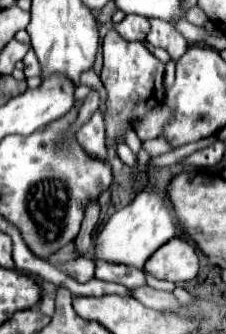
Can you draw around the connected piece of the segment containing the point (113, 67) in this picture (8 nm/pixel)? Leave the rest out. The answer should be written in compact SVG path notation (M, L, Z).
M111 30L103 40L103 58L105 58L105 64L103 64L101 80L107 90L107 118L105 118L107 140L119 142L125 122L135 122L147 110L161 104L165 94L165 88L163 88L165 64L157 60L143 46L143 42L127 42L119 38L115 30Z

